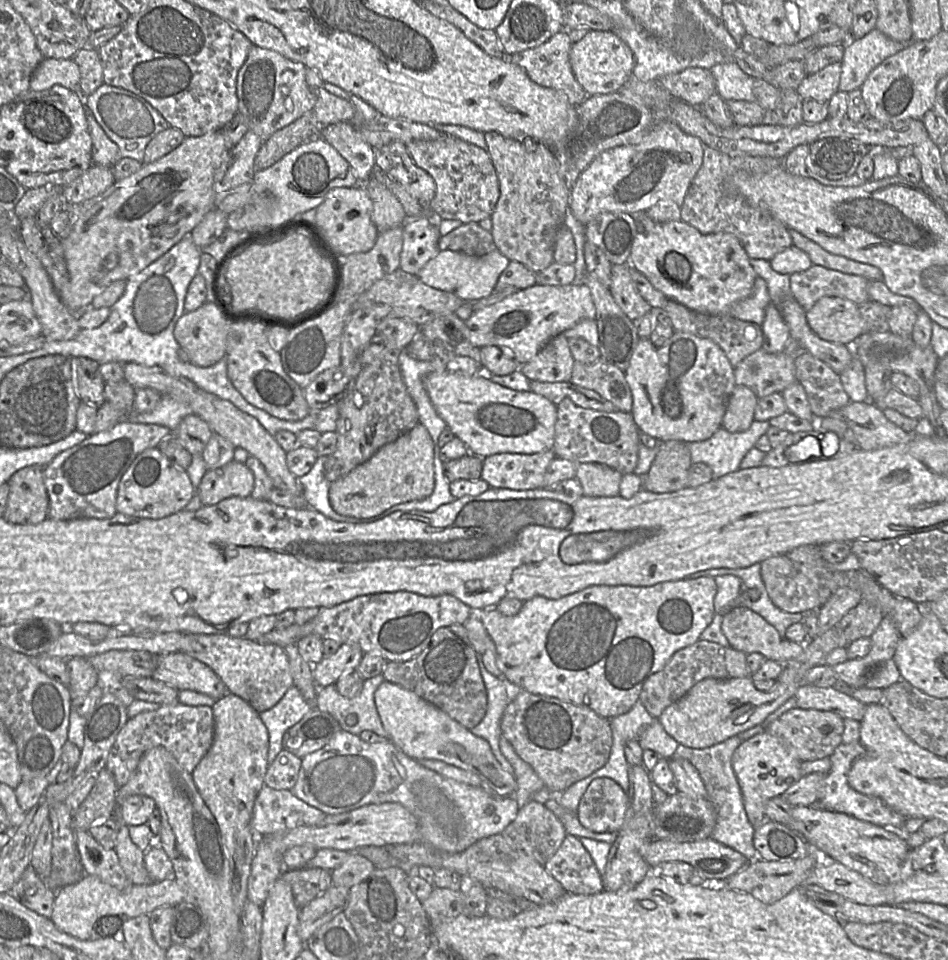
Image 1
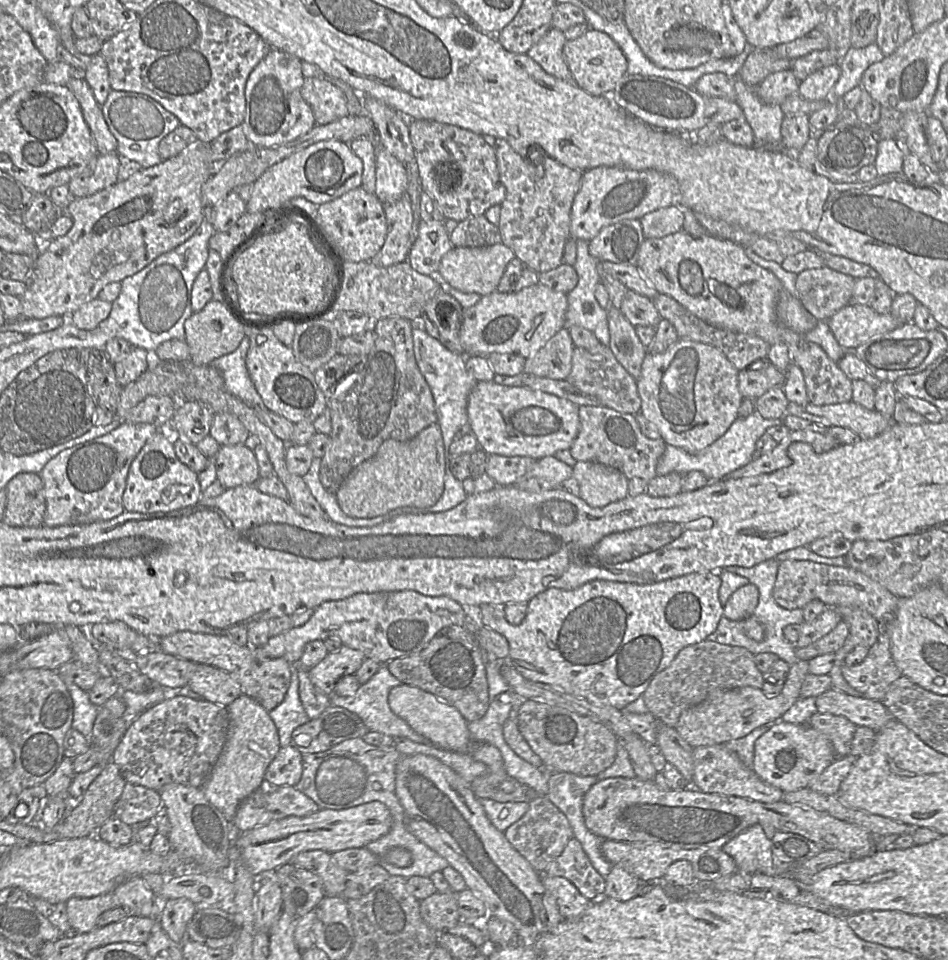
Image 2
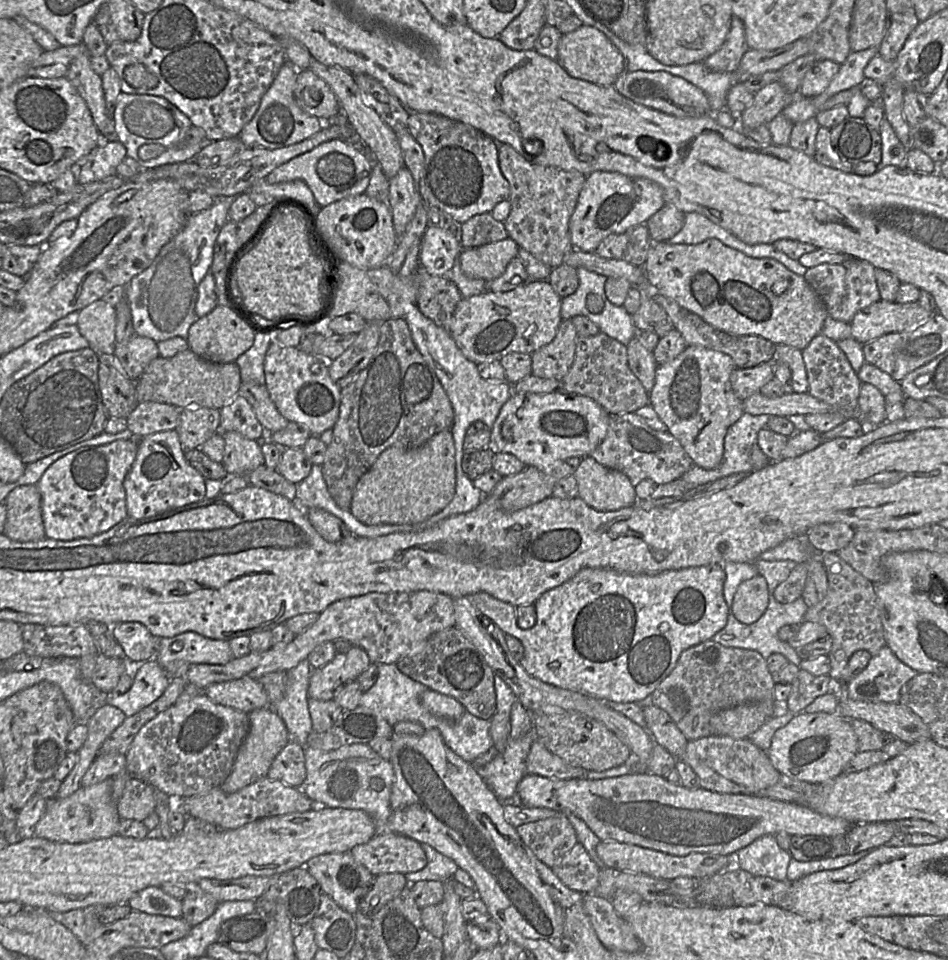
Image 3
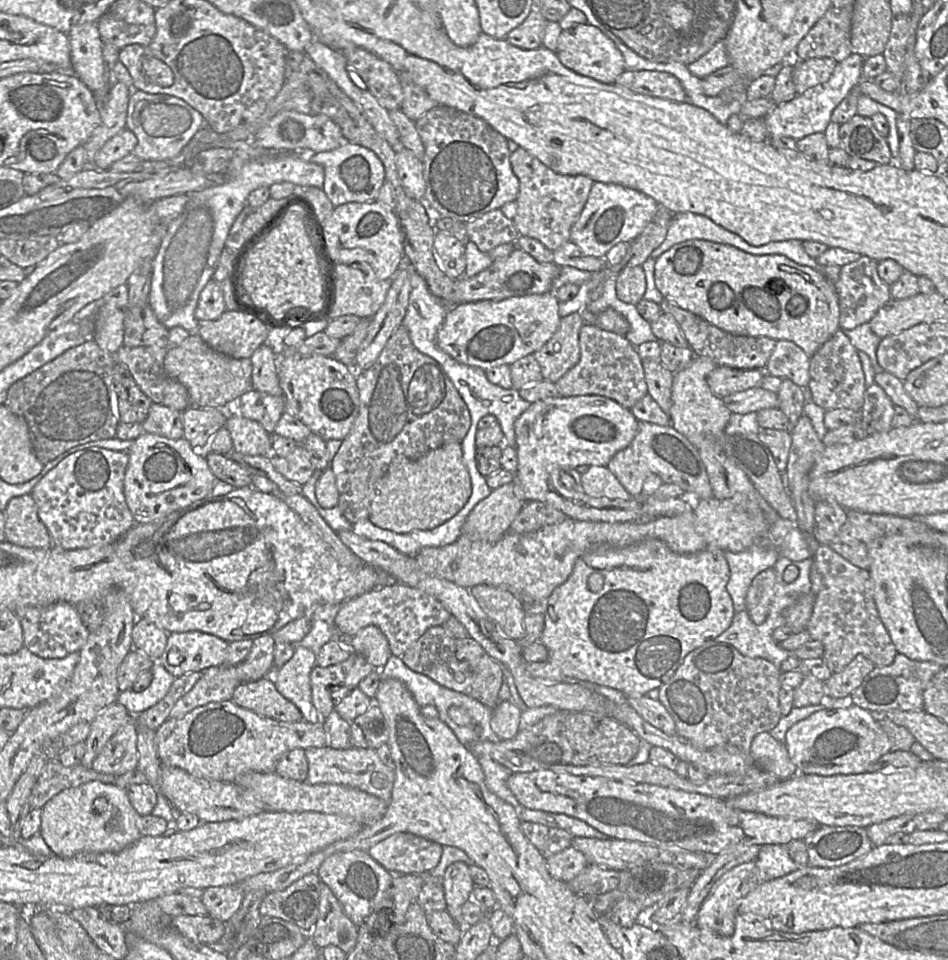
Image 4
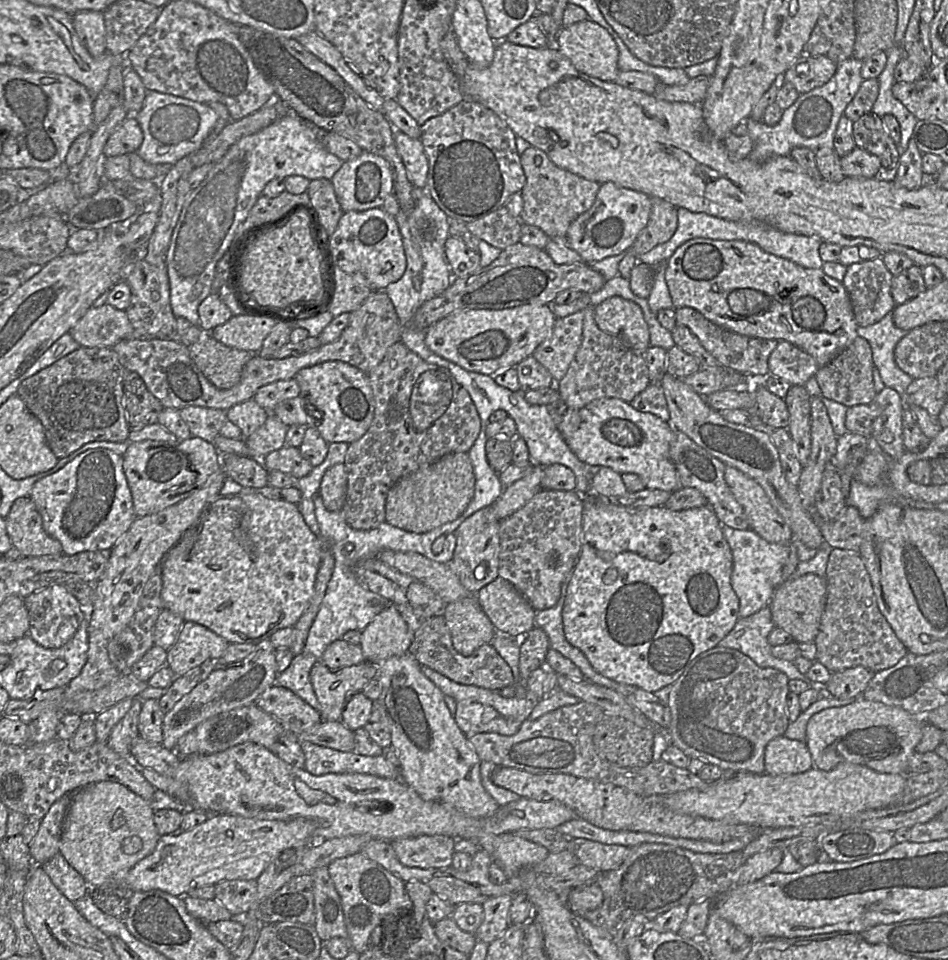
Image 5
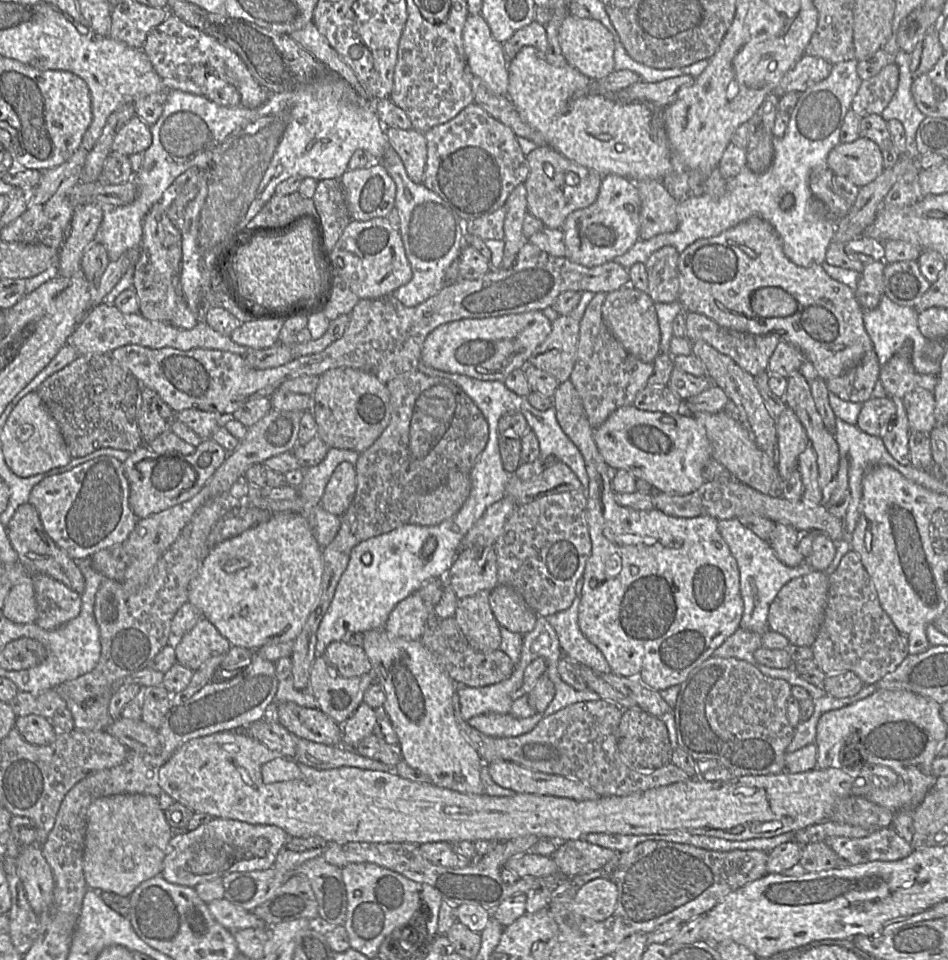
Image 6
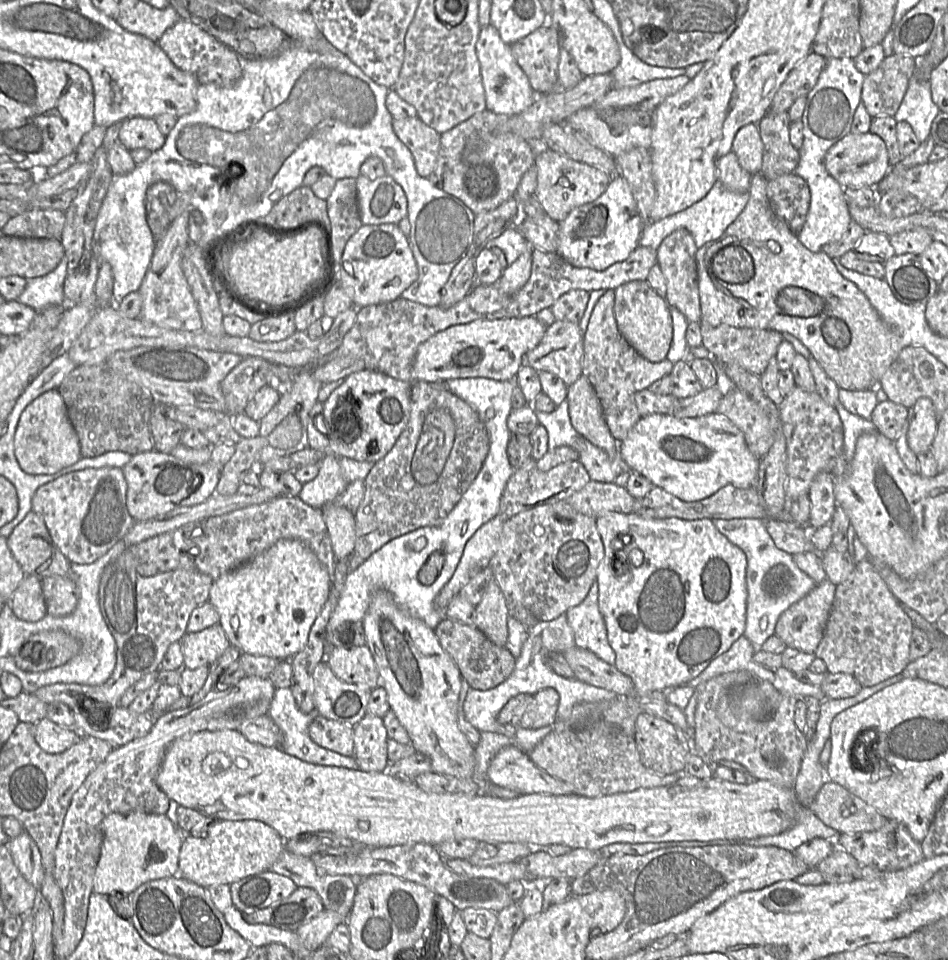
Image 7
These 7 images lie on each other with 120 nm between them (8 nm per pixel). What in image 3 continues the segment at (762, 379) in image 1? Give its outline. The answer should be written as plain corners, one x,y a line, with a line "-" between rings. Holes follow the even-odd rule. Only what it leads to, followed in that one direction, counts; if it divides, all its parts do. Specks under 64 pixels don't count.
766,362
752,368
736,368
730,376
730,383
735,395
744,401
758,393
773,378
774,363

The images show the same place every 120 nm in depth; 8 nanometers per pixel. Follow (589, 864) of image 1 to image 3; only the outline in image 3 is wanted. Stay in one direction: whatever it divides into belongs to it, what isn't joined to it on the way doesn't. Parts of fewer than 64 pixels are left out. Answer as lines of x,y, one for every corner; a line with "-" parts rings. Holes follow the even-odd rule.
578,842
551,869
566,887
581,894
593,894
598,885
600,868

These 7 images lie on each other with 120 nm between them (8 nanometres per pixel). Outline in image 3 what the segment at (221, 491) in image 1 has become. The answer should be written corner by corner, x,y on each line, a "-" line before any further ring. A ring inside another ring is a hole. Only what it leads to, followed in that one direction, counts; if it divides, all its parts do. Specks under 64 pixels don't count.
226,432
224,454
221,463
228,475
247,475
264,465
261,446
257,440
250,440
237,432

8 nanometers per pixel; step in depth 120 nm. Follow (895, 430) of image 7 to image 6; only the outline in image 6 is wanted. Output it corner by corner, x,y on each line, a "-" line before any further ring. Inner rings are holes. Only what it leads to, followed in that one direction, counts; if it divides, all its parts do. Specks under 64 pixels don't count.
871,398
863,403
856,426
863,432
882,437
895,419
896,406
890,399

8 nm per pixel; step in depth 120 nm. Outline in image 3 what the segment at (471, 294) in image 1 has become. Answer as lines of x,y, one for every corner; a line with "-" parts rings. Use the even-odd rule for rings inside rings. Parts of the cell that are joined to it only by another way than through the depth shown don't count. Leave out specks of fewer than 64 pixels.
510,238
475,248
462,249
458,263
464,275
489,283
501,276
512,259
518,257
519,246

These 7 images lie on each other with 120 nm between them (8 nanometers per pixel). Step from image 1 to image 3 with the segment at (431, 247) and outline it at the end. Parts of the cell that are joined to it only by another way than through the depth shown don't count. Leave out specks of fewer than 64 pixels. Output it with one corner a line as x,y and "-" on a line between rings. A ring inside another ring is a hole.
428,227
420,245
419,266
432,276
449,277
461,250
461,244
453,234

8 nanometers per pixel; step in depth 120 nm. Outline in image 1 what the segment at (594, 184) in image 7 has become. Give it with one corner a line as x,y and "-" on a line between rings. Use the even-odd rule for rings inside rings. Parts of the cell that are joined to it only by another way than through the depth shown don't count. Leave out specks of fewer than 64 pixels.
495,131
483,134
500,186
499,200
490,215
496,249
535,273
542,271
554,262
556,236
570,210
572,187
567,185
557,159
544,143
537,144
532,138
523,142

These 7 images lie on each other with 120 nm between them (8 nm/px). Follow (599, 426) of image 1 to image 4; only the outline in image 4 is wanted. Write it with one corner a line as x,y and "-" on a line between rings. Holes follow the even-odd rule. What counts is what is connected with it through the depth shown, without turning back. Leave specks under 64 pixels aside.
638,422
637,432
631,443
617,452
606,467
632,498
641,498
643,483
650,474
659,476
664,484
679,486
684,492
698,499
714,497
705,465
697,449
671,425

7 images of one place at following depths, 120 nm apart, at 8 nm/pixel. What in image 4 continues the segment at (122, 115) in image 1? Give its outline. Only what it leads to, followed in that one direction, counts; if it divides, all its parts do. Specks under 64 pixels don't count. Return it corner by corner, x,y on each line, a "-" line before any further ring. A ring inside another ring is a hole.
138,90
130,92
125,128
137,137
132,154
143,161
165,161
177,157
204,126
205,119
202,114
180,98

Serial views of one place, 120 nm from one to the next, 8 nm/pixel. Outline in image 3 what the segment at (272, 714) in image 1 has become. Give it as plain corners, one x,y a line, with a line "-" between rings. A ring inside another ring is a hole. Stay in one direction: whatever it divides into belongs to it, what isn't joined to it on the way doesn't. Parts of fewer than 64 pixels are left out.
306,658
287,671
284,696
276,705
271,706
283,720
289,733
289,741
304,747
308,736
313,732
308,708
308,688
312,670

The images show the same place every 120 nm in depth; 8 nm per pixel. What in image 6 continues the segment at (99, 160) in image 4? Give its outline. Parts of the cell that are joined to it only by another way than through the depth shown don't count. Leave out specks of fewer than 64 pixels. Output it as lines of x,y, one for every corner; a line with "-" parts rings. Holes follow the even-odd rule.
134,115
116,134
111,150
129,157
143,153
151,143
150,126

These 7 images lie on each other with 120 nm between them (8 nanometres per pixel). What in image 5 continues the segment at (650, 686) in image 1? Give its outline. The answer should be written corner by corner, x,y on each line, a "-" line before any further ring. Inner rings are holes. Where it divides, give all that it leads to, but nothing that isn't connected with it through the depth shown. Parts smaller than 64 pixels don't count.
717,645
693,659
686,666
683,674
671,685
667,701
671,712
671,722
669,728
664,731
668,733
671,745
675,745
681,749
689,758
699,758
705,763
718,766
723,771
764,774
764,752
767,744
774,738
784,735
790,723
786,711
787,694
790,691
788,681
789,678
782,671
775,668
762,668
739,650

